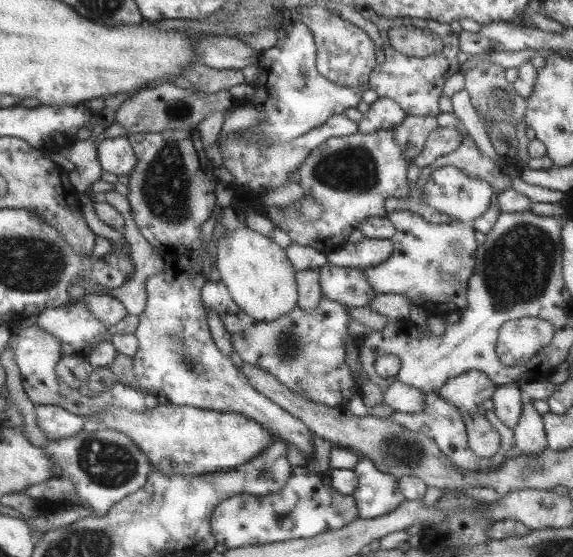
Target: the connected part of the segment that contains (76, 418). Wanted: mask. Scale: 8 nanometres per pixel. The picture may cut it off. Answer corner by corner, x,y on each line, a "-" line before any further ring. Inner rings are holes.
35,404
36,423
51,441
66,439
84,430
84,416
75,415
63,407
51,404

